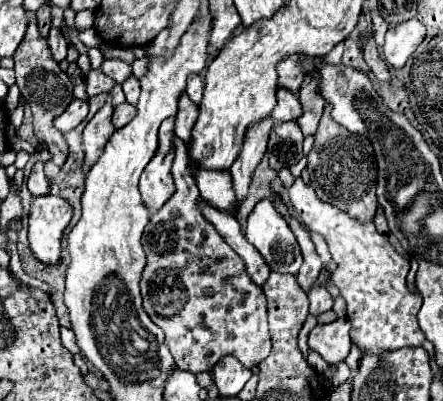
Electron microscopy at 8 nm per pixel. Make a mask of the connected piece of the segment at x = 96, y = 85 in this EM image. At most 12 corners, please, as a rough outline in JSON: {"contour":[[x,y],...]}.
{"contour":[[100,70],[84,76],[86,94],[90,98],[110,92],[114,80]]}

